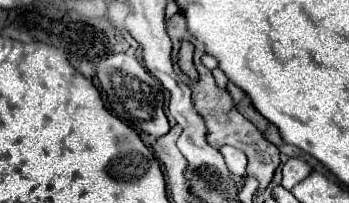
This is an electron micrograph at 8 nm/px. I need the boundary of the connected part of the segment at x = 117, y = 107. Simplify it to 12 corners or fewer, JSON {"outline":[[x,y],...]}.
{"outline":[[130,53],[98,63],[108,109],[130,127],[170,131],[160,83]]}

